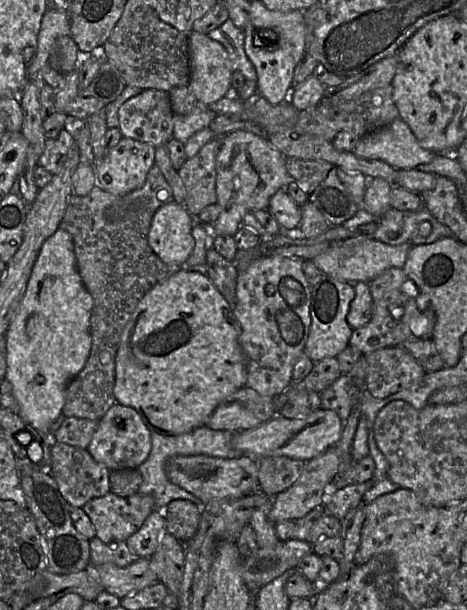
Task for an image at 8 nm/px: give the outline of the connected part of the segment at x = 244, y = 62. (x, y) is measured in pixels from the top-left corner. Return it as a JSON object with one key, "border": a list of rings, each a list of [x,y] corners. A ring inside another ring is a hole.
{"border":[[[231,19],[207,34],[209,38],[223,45],[232,64],[232,71],[240,71],[247,80],[257,83],[256,69],[244,49],[243,31]]]}

